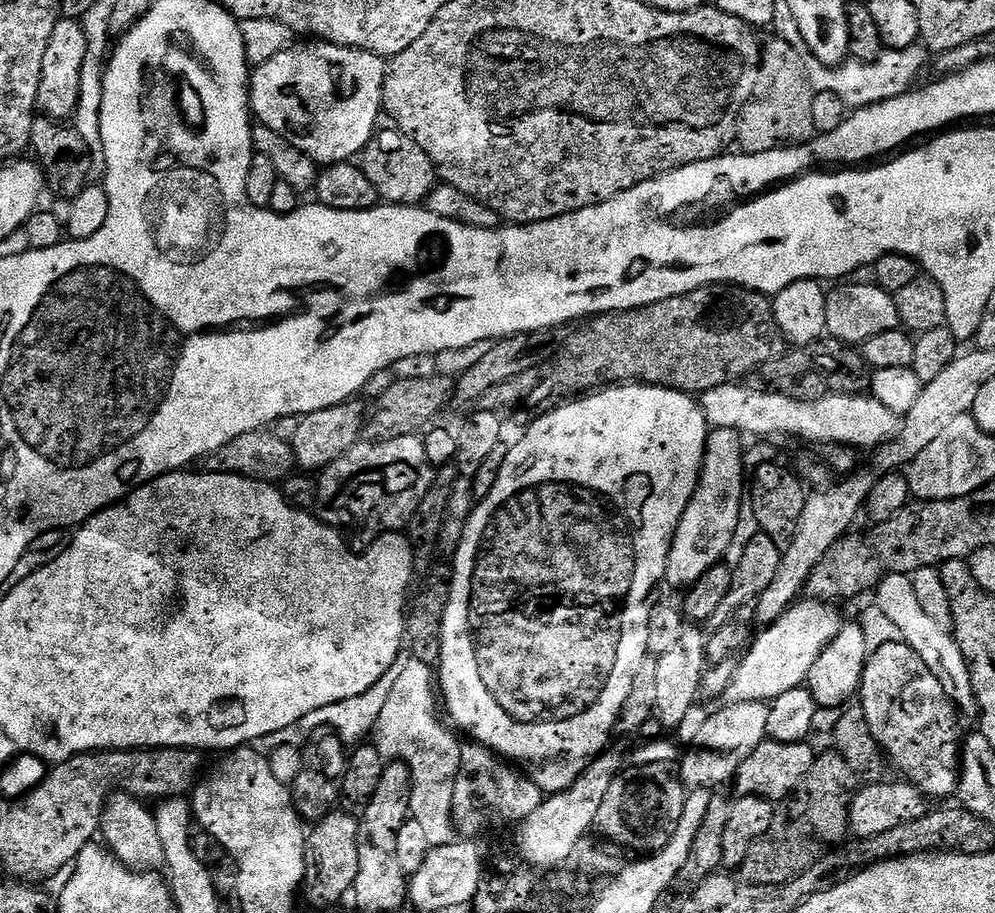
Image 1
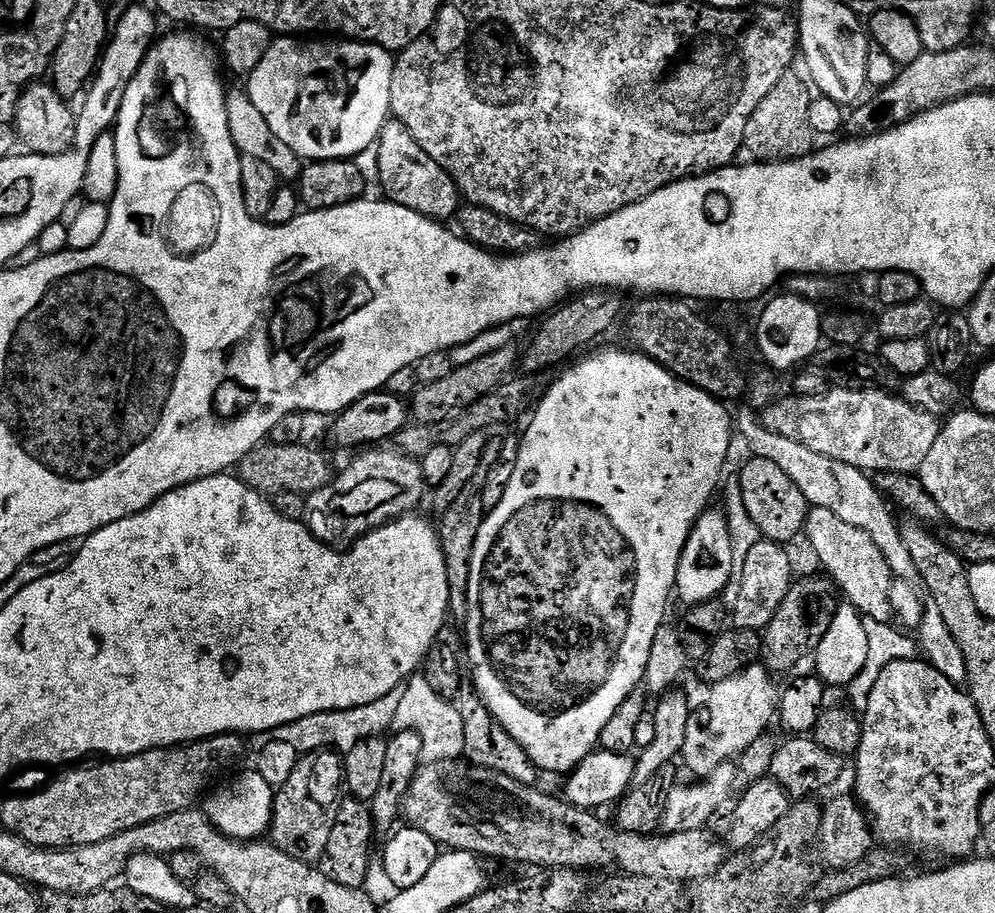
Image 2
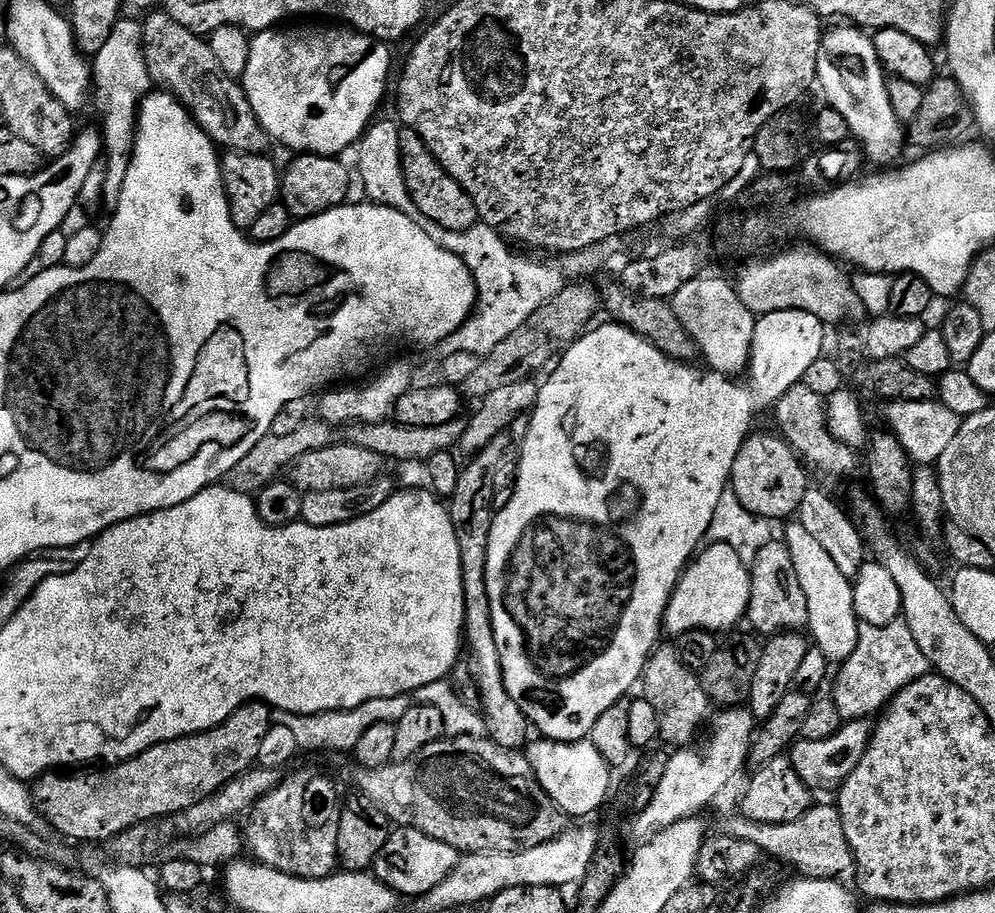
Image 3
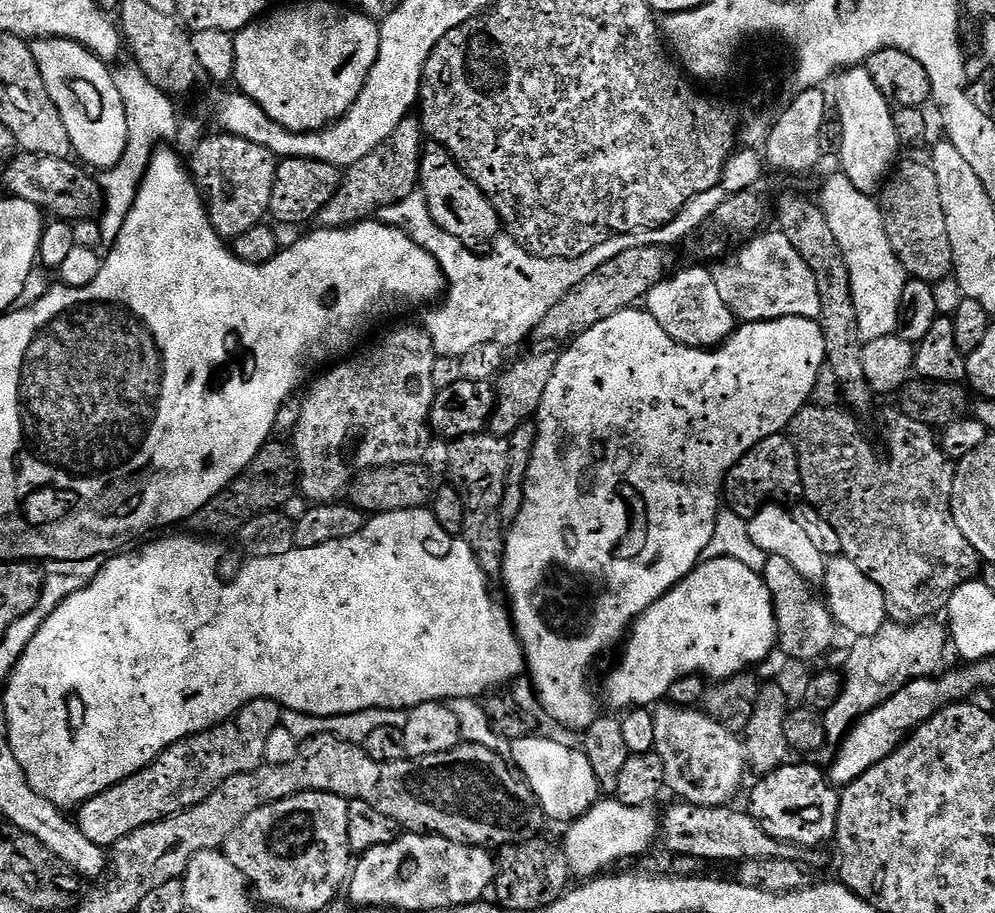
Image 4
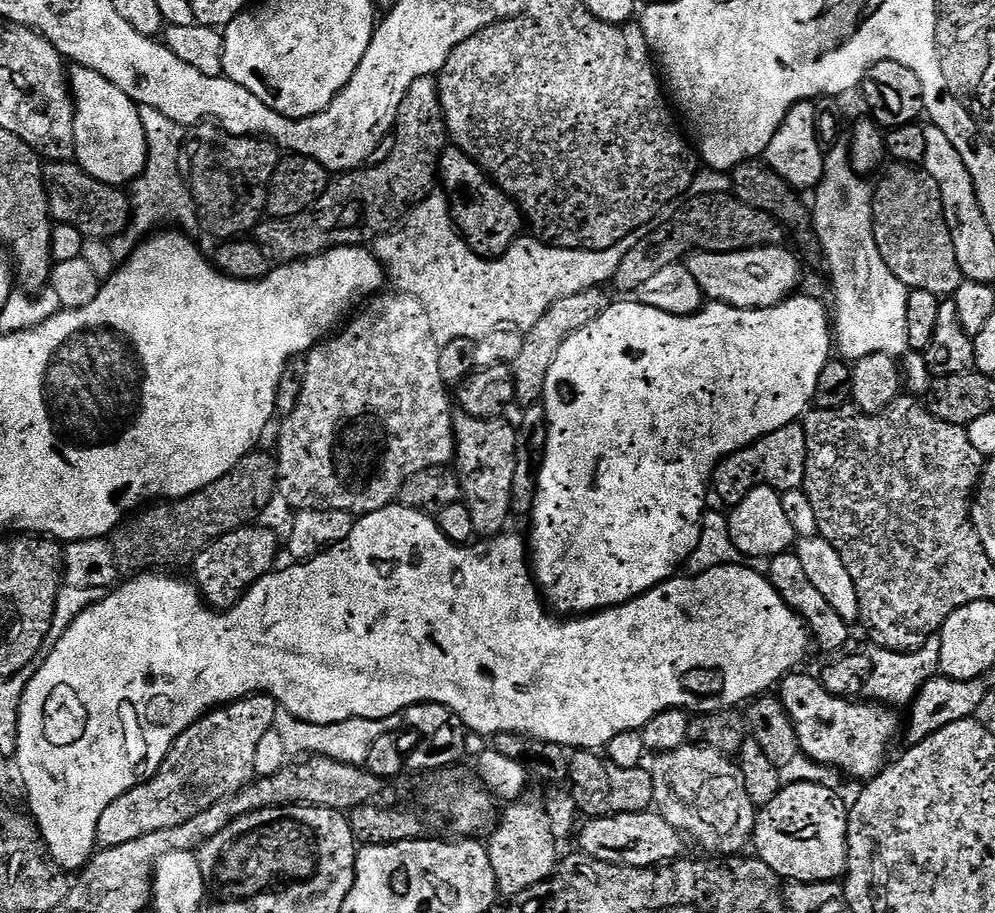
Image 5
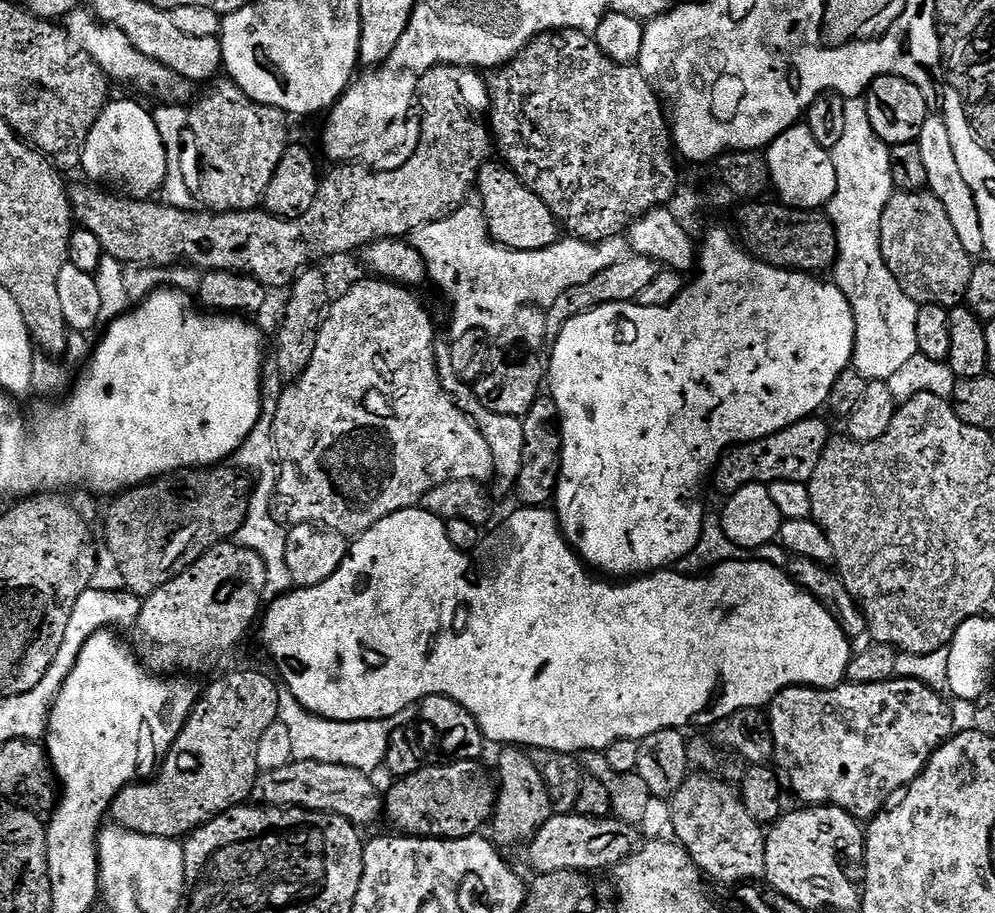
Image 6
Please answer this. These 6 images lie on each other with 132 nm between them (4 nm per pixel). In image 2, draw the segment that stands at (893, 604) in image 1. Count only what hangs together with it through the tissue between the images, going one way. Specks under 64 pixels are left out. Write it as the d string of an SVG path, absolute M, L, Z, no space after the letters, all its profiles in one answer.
M812 508L809 511L804 532L812 543L821 566L825 568L821 569L831 578L835 587L842 593L843 599L868 620L889 623L893 615L891 588L894 577L882 551L872 541L872 536L858 526L842 521L830 510L820 508Z

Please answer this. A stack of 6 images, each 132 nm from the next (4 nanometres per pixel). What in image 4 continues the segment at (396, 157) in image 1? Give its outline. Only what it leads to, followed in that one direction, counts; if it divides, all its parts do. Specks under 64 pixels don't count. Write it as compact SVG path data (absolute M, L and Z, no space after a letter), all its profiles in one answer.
M428 142L421 150L418 188L426 198L434 222L469 248L476 250L481 247L479 244L491 245L501 235L500 215L494 210L490 198L460 169L460 163L441 144Z

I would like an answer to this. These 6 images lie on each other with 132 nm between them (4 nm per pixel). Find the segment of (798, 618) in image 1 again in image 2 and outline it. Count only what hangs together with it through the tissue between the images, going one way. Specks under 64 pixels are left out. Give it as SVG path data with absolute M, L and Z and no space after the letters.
M757 662L751 668L734 674L734 678L726 678L726 682L718 682L707 689L708 701L693 711L690 722L686 726L686 742L682 753L682 761L693 772L696 778L707 778L718 766L735 761L759 736L769 731L768 723L774 720L778 712L778 688L772 680L767 667Z

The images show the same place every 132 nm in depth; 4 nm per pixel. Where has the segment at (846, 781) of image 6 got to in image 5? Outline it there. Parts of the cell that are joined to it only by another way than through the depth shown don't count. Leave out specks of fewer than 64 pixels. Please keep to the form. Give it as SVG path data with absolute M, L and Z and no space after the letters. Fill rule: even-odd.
M793 670L780 681L778 699L791 714L801 753L810 759L867 782L879 776L889 763L888 751L896 731L901 731L902 720L896 717L895 707L879 702L865 702L860 698L835 696L826 688L819 675ZM864 703L864 704L863 704ZM841 768L841 769L840 769Z

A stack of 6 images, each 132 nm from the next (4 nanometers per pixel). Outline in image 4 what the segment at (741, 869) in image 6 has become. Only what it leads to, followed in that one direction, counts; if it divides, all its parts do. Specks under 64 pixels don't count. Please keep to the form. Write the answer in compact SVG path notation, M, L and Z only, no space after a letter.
M664 702L654 712L654 742L656 756L662 758L667 791L672 791L677 801L690 804L693 808L723 808L733 803L732 799L739 794L740 783L746 773L744 742L737 733L726 730L703 710L695 707L677 708Z

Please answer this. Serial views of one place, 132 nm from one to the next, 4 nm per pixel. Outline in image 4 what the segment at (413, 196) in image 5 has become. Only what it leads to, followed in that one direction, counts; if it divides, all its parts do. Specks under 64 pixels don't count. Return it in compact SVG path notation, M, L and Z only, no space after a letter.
M409 118L398 122L390 138L386 138L373 152L366 154L362 162L354 162L346 169L340 189L336 191L332 201L320 211L319 223L328 228L357 224L415 191L420 178L420 152L425 143L426 133L419 119Z

